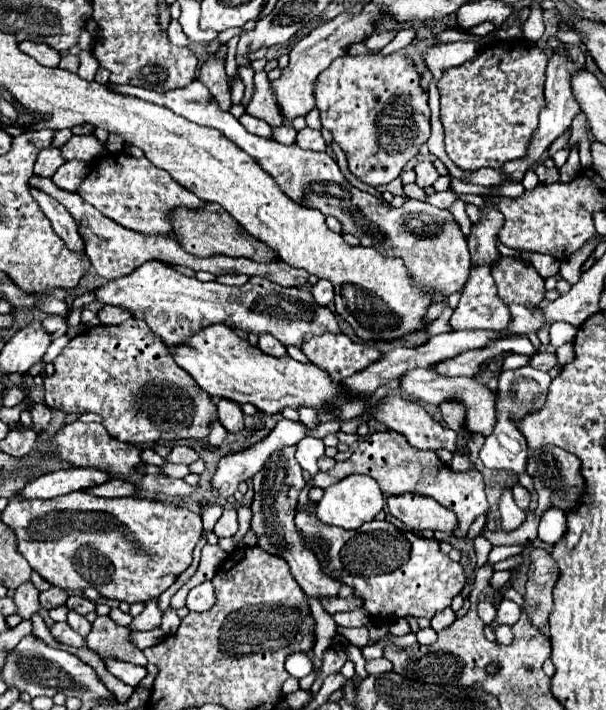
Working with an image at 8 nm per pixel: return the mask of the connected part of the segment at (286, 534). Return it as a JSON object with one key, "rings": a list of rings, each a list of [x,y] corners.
{"rings":[[[287,446],[281,448],[277,452],[271,454],[271,458],[267,460],[265,468],[261,468],[255,476],[253,476],[253,490],[255,490],[255,498],[253,498],[253,520],[251,520],[251,528],[257,532],[259,542],[257,546],[263,548],[265,552],[275,552],[277,556],[283,556],[289,566],[291,566],[291,574],[295,576],[295,580],[299,582],[299,586],[303,588],[303,592],[311,598],[331,598],[339,594],[341,584],[331,580],[329,576],[325,576],[321,572],[319,560],[315,556],[315,552],[311,550],[311,546],[303,540],[301,532],[295,526],[295,512],[297,512],[297,498],[299,492],[305,488],[305,480],[301,476],[301,466],[295,460],[295,450],[297,446]]]}

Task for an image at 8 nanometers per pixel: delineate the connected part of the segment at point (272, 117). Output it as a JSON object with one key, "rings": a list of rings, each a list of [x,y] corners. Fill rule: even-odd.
{"rings":[[[261,70],[259,74],[255,74],[253,84],[255,84],[255,92],[253,92],[249,104],[245,106],[247,114],[265,120],[273,128],[283,126],[285,124],[285,118],[283,118],[281,108],[277,104],[277,98],[275,98],[275,92],[273,92],[271,82],[267,78],[267,72]]]}

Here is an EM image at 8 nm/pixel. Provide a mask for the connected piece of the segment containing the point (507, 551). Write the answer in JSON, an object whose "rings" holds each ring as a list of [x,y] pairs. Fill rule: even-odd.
{"rings":[[[511,545],[511,546],[493,546],[489,553],[487,563],[494,565],[495,563],[504,560],[510,556],[515,556],[525,549],[523,545]]]}

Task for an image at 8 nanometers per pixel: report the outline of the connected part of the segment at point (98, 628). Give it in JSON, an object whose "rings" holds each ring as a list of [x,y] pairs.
{"rings":[[[97,616],[93,622],[93,630],[85,636],[87,648],[97,652],[103,660],[115,658],[139,666],[147,666],[147,658],[143,650],[139,650],[131,642],[131,628],[117,626],[109,616]]]}

